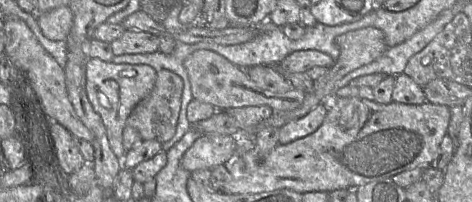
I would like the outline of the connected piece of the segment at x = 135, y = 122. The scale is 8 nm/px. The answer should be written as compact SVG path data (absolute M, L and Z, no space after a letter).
M168 70L158 71L153 90L133 109L126 125L136 129L143 140L167 143L176 133L182 91L181 77Z

